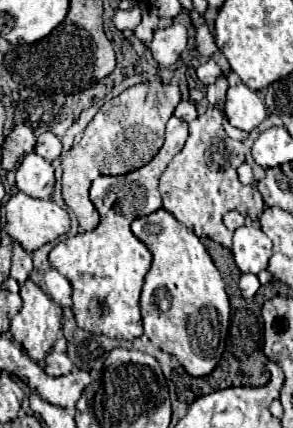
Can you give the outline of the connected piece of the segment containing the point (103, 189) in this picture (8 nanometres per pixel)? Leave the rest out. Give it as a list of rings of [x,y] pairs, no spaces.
[[[171,117],[167,123],[167,135],[161,151],[141,169],[119,177],[97,177],[91,185],[91,201],[101,215],[101,223],[91,233],[81,233],[77,237],[57,243],[49,253],[49,263],[63,277],[69,279],[73,287],[73,315],[81,329],[97,335],[107,335],[115,339],[135,339],[141,337],[141,313],[139,295],[143,287],[143,277],[151,267],[151,251],[131,233],[133,219],[149,215],[163,207],[159,193],[159,177],[167,163],[183,149],[187,141],[187,121]]]

